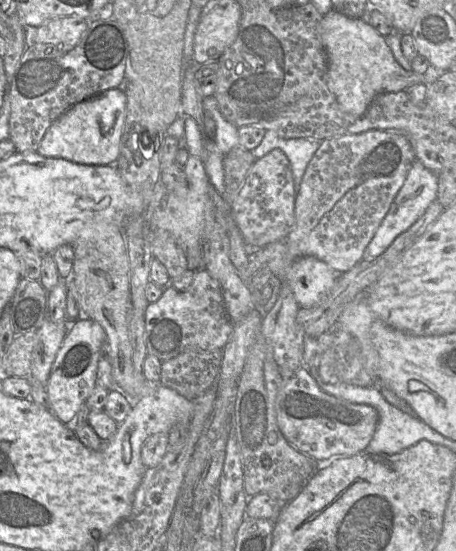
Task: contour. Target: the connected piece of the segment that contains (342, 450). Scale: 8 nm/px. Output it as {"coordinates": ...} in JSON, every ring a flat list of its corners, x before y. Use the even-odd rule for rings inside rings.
{"coordinates":[[306,367,289,379,282,379,277,400,278,427,297,451,315,459,334,460,365,452,378,425,377,411,366,404,340,400,322,391]]}

